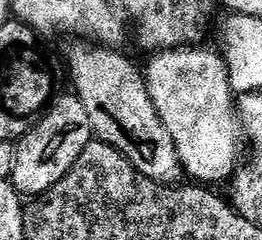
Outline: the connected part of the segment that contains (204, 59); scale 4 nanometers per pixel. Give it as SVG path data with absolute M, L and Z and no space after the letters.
M171 50L162 51L159 54L153 55L152 60L146 67L146 79L148 81L148 93L150 98L154 102L154 106L158 110L158 114L162 118L162 122L166 126L166 130L170 130L170 138L174 138L174 146L178 150L178 158L184 164L184 171L189 177L193 176L193 181L196 182L212 182L215 176L220 176L228 167L231 169L233 165L237 163L236 160L236 132L238 136L238 130L232 126L232 120L228 117L228 103L231 102L232 98L234 100L234 91L231 85L228 83L228 70L227 66L224 64L224 60L221 55L217 54L215 51L211 52L196 52L200 50Z

